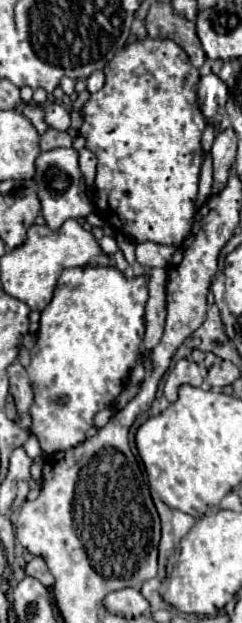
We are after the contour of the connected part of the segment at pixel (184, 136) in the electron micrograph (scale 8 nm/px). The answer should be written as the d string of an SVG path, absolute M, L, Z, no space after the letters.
M151 37L129 43L107 63L103 71L105 85L83 105L81 125L81 133L87 139L85 147L99 159L95 205L113 229L127 233L137 243L153 241L159 245L179 247L193 227L199 167L203 161L201 135L205 129L205 117L201 115L193 89L199 79L199 71L189 63L187 53L175 41Z

